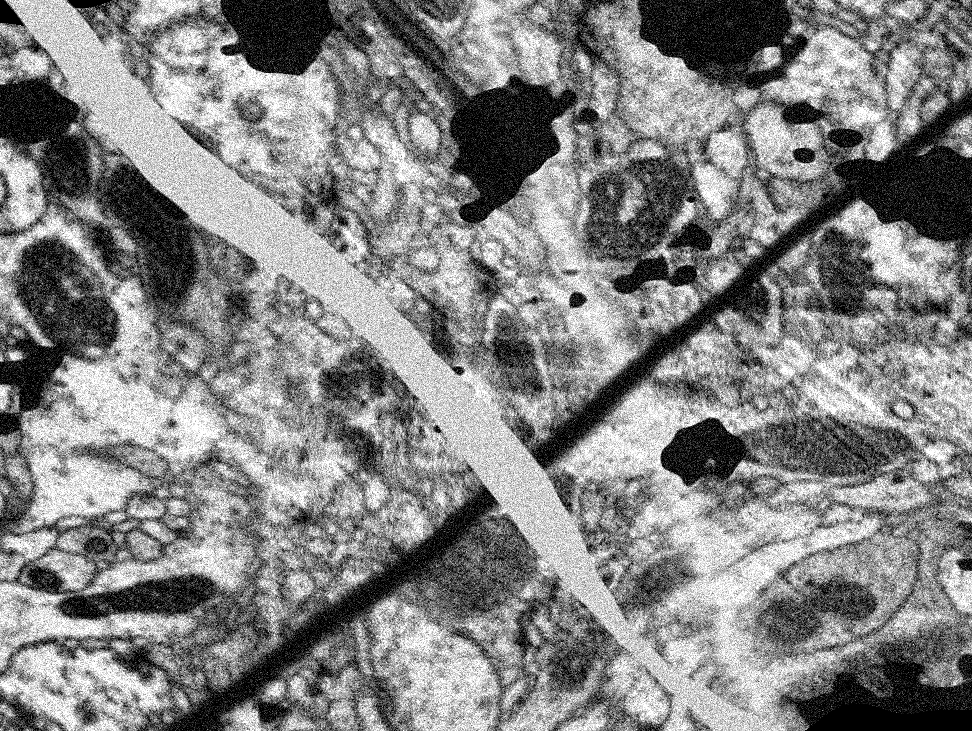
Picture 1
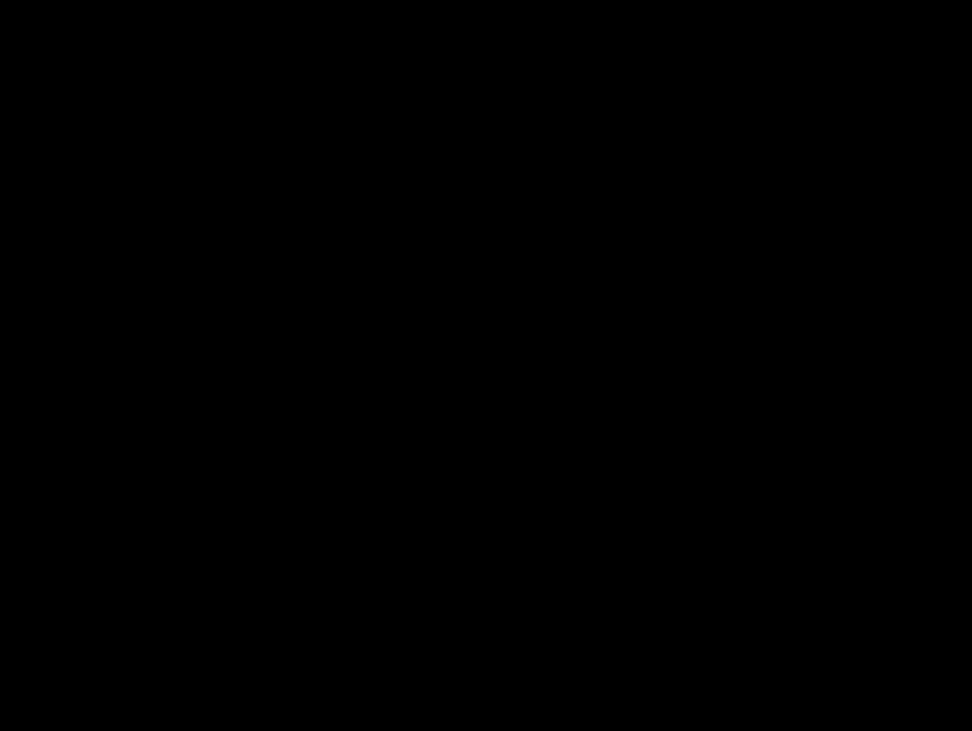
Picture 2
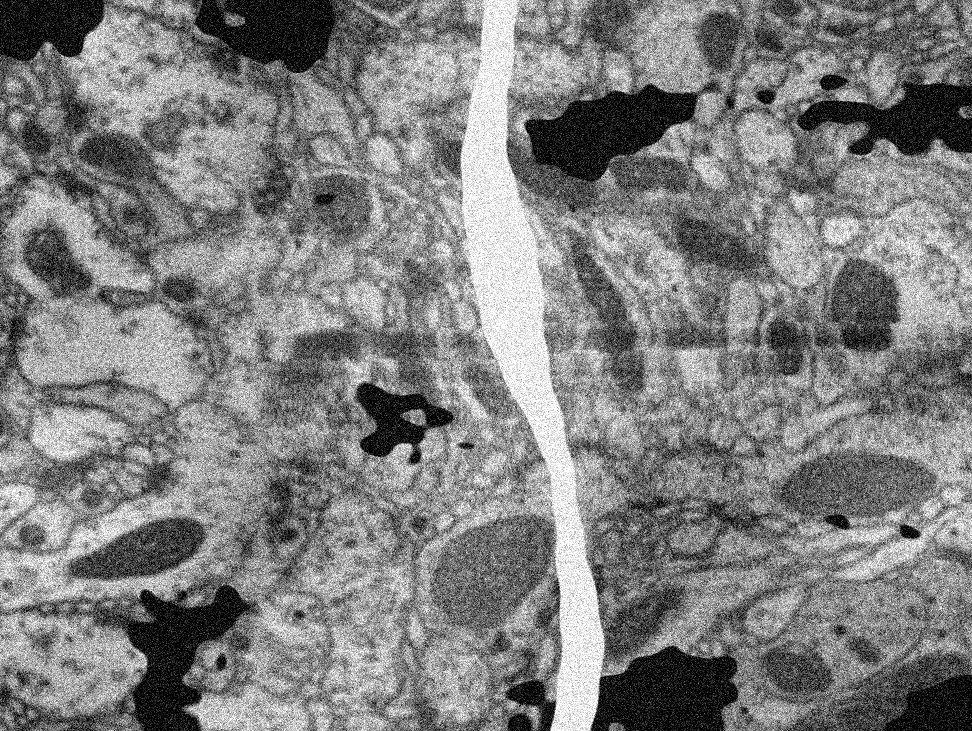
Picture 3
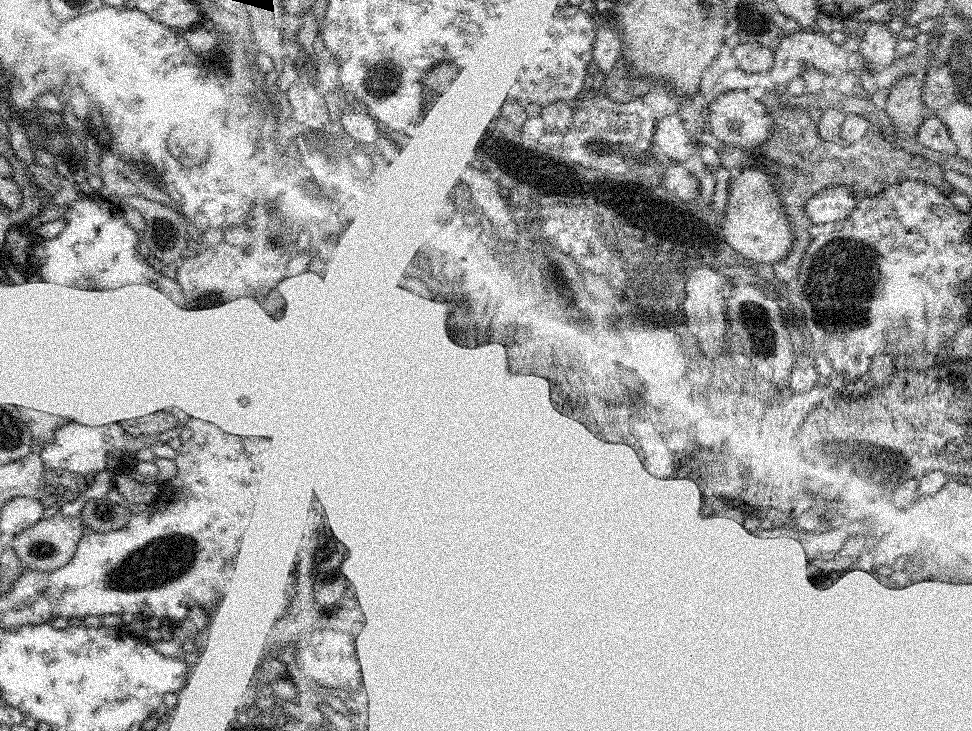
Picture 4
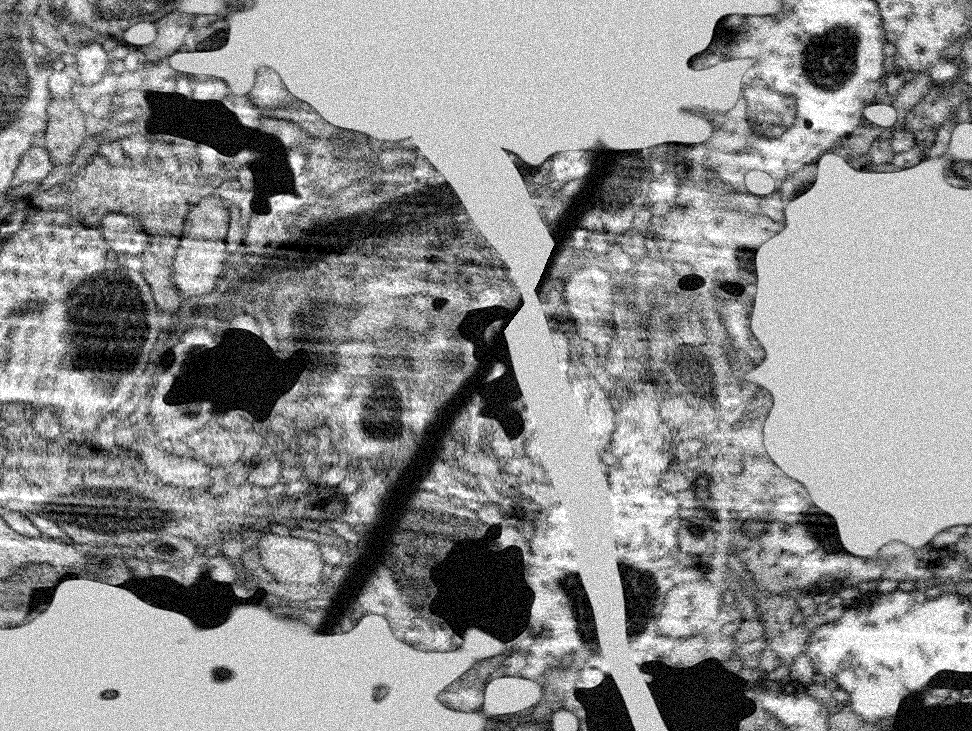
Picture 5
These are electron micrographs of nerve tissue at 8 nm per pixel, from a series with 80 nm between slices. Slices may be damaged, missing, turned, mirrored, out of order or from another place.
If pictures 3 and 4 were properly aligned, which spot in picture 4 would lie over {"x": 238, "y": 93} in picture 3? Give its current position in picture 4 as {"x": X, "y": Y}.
{"x": 231, "y": 98}

